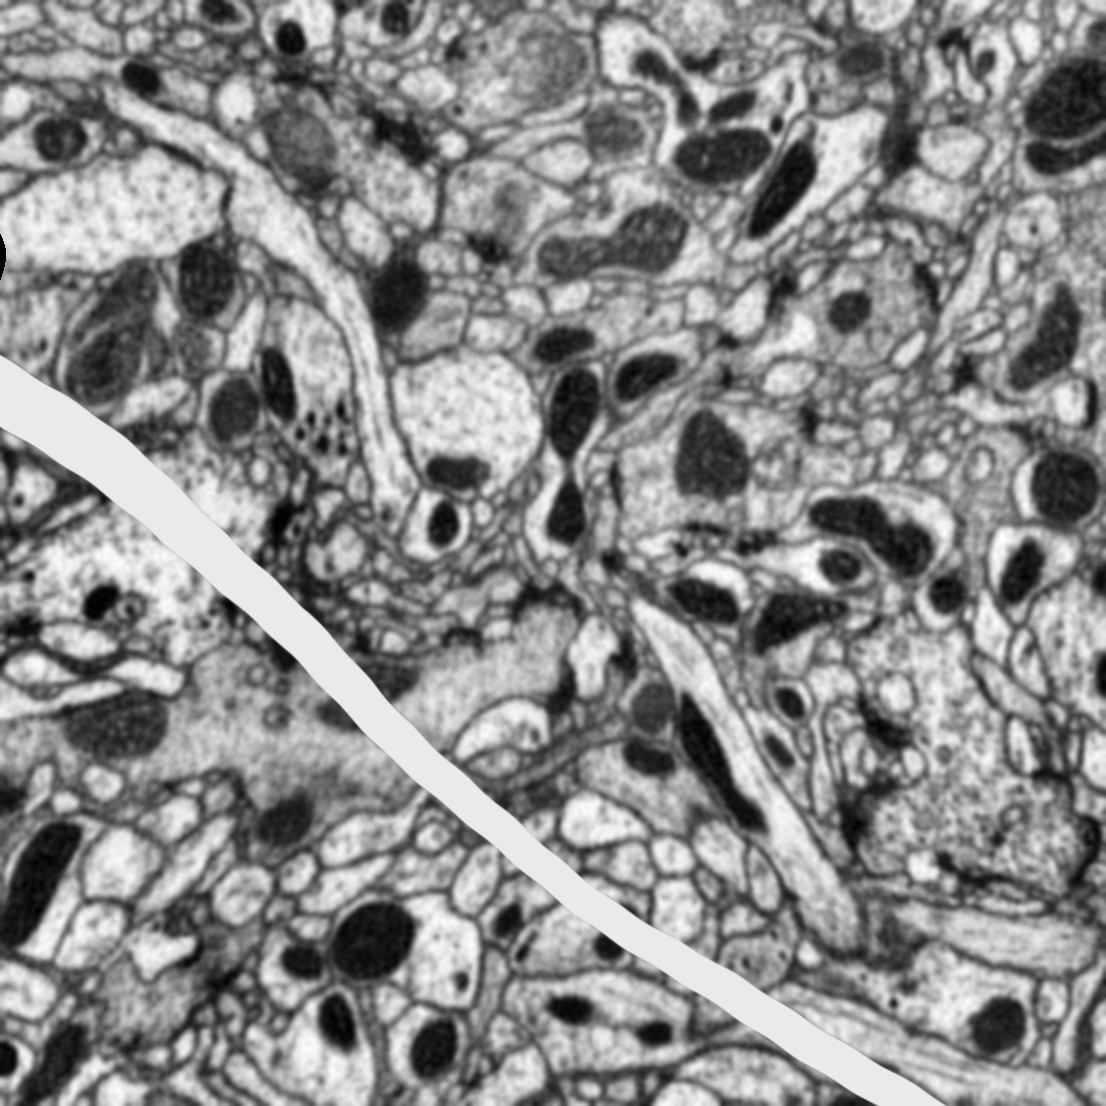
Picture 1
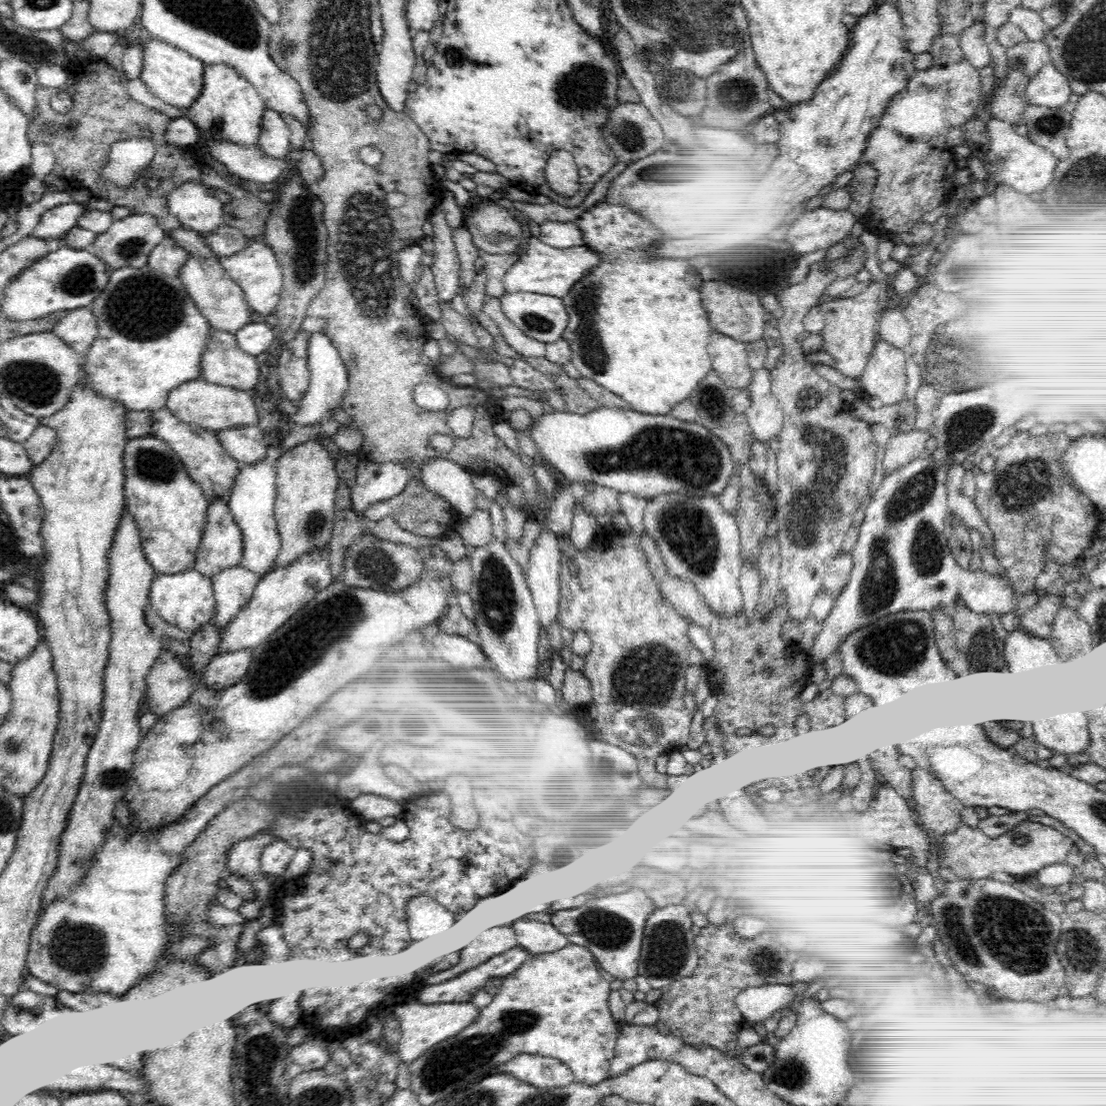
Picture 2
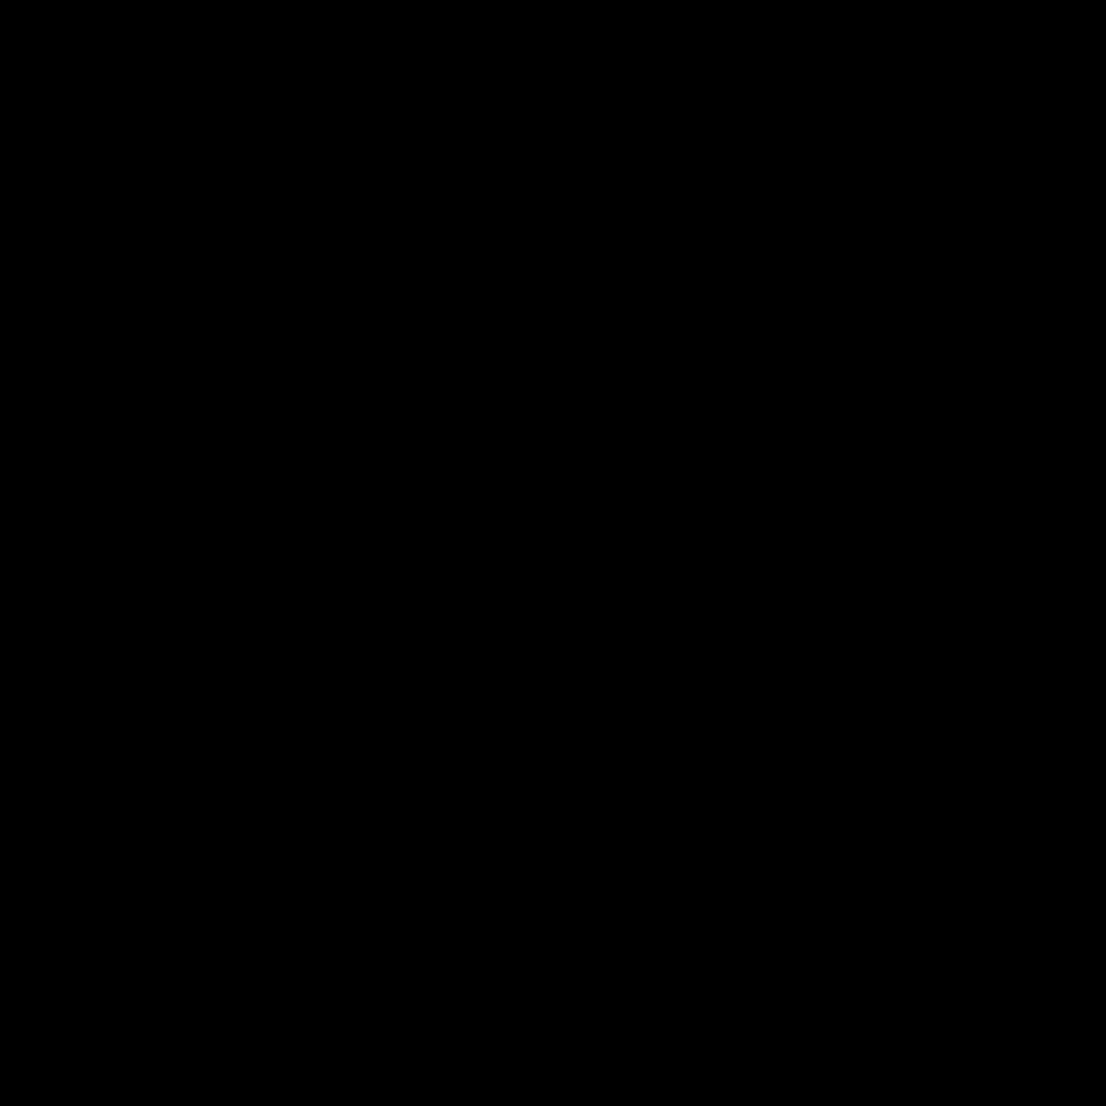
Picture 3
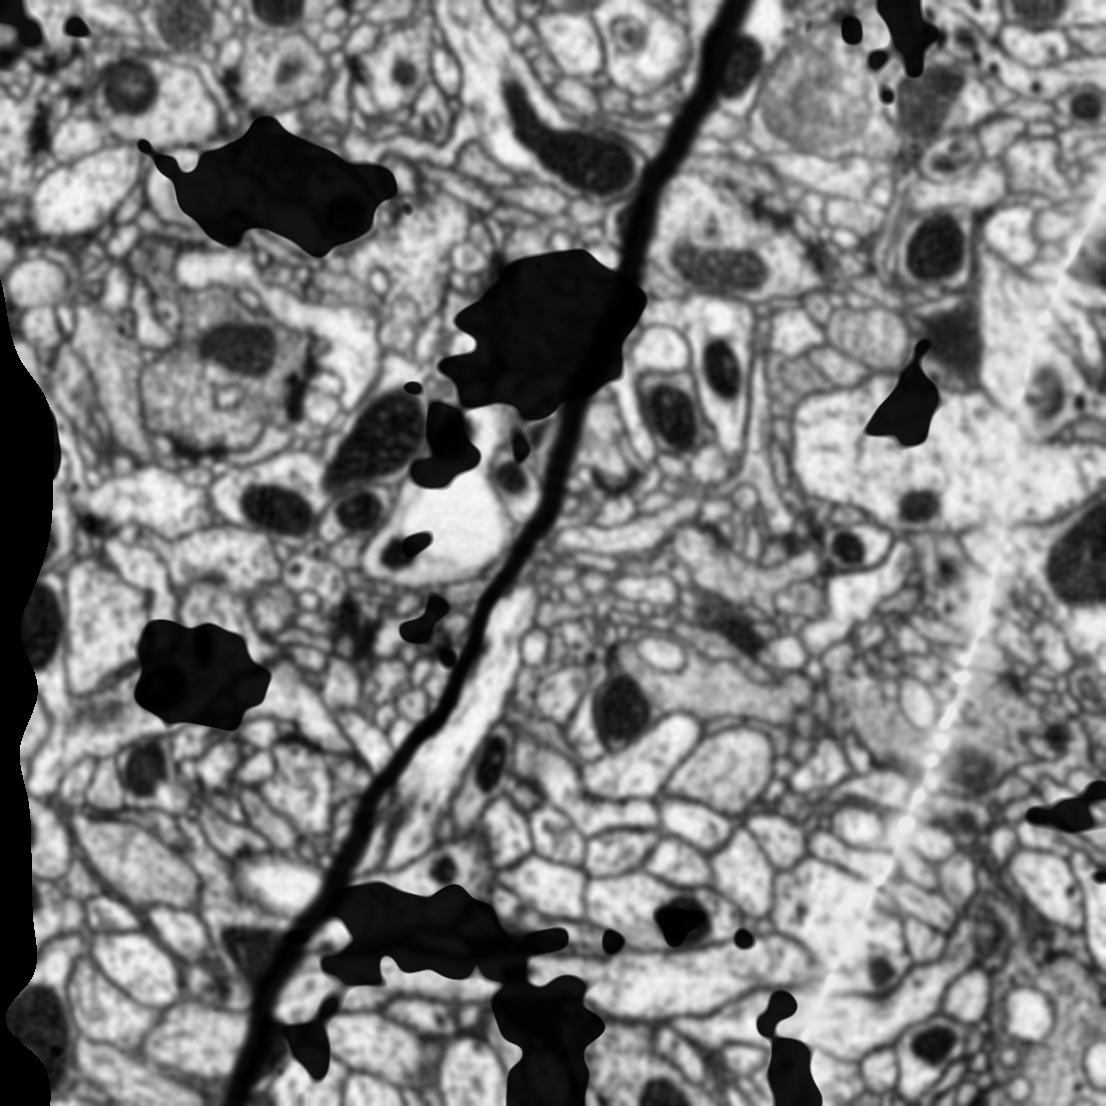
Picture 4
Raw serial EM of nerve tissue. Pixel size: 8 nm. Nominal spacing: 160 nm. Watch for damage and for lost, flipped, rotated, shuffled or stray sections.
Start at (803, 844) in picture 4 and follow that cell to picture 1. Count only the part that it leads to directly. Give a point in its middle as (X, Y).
(411, 874)

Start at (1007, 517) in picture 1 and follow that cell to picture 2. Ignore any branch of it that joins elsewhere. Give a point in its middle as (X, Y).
(666, 889)

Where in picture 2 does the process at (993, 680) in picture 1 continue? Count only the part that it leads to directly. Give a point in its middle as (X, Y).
(482, 944)

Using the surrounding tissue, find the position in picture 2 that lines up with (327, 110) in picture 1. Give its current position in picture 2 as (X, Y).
(922, 199)

